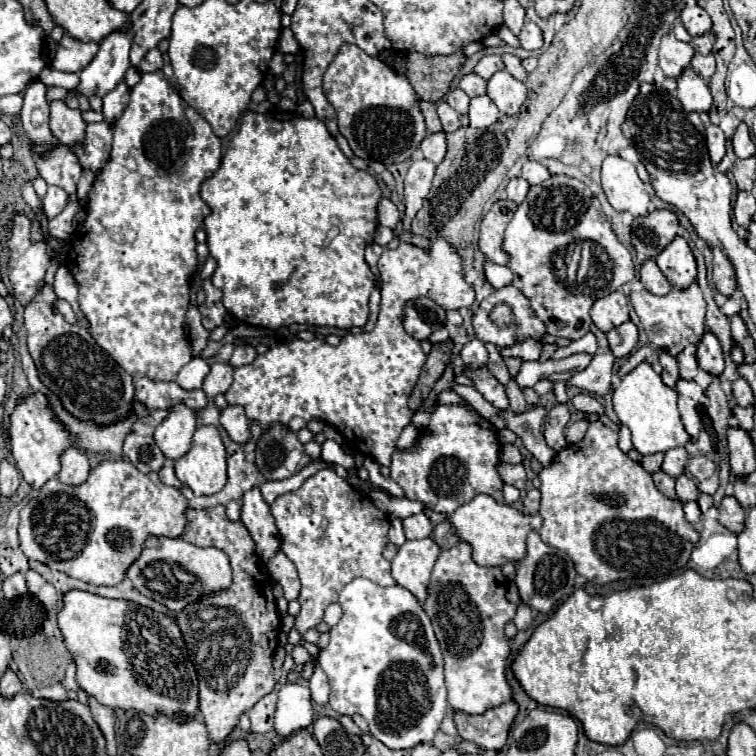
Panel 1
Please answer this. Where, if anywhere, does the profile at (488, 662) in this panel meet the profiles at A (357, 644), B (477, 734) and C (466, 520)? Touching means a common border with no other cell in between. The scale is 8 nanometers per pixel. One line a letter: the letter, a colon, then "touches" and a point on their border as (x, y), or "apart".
A: touches (441, 652)
B: touches (480, 712)
C: touches (474, 558)

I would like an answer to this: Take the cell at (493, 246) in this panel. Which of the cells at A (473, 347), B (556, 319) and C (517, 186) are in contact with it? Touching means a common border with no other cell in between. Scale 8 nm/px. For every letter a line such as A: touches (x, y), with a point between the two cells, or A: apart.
A: apart
B: touches (504, 234)
C: touches (511, 200)

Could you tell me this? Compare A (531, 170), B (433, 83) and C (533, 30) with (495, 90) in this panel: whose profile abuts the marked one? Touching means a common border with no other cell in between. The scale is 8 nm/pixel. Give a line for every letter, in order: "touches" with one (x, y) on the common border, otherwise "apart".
A: apart
B: apart
C: apart

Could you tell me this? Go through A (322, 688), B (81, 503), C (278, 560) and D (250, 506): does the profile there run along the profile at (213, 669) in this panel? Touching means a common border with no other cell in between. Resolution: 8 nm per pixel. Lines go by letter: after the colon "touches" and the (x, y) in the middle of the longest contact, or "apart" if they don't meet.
A: apart
B: touches (185, 521)
C: touches (268, 572)
D: touches (252, 539)

